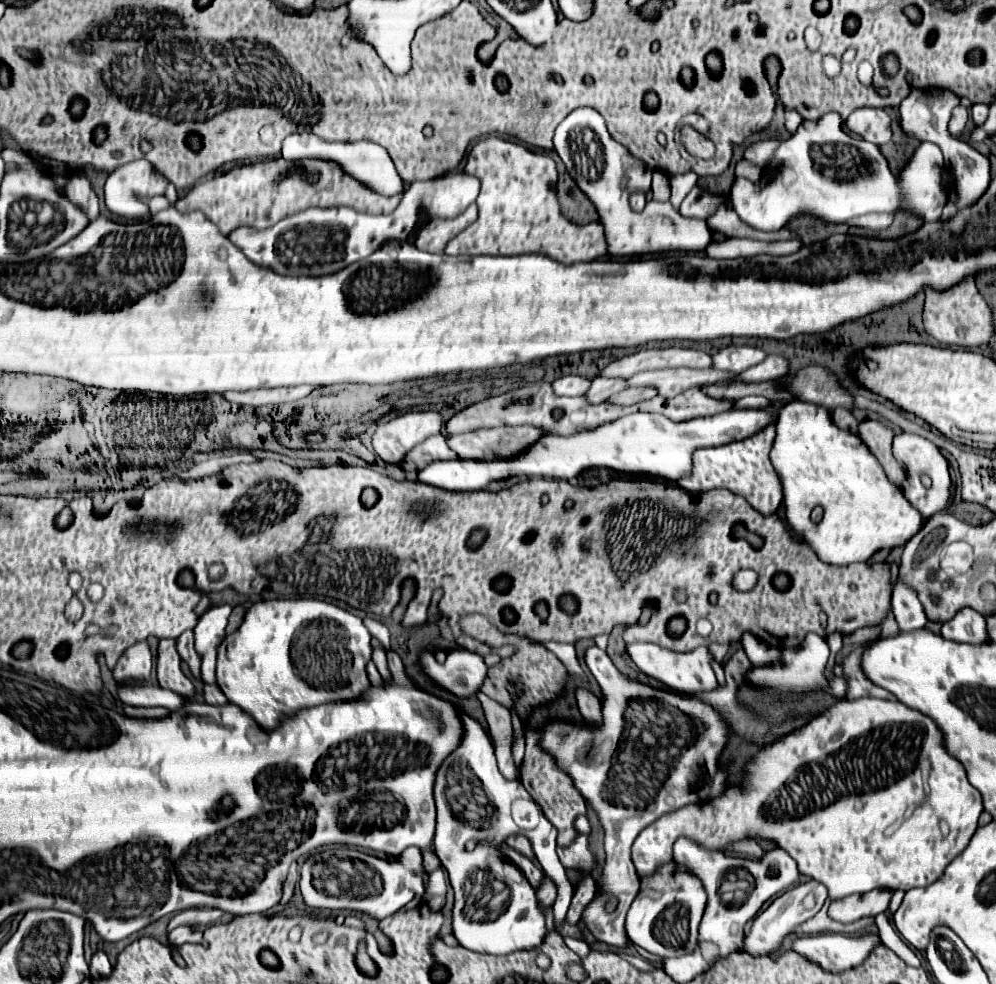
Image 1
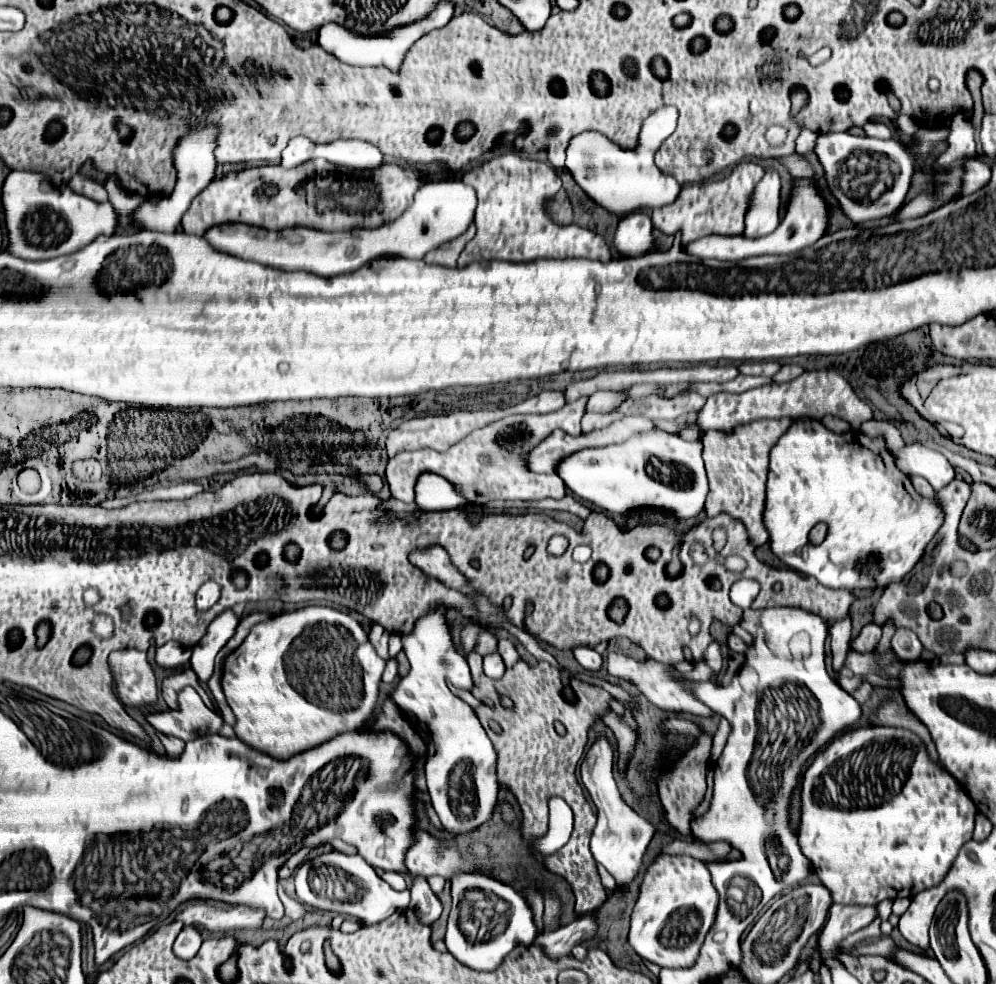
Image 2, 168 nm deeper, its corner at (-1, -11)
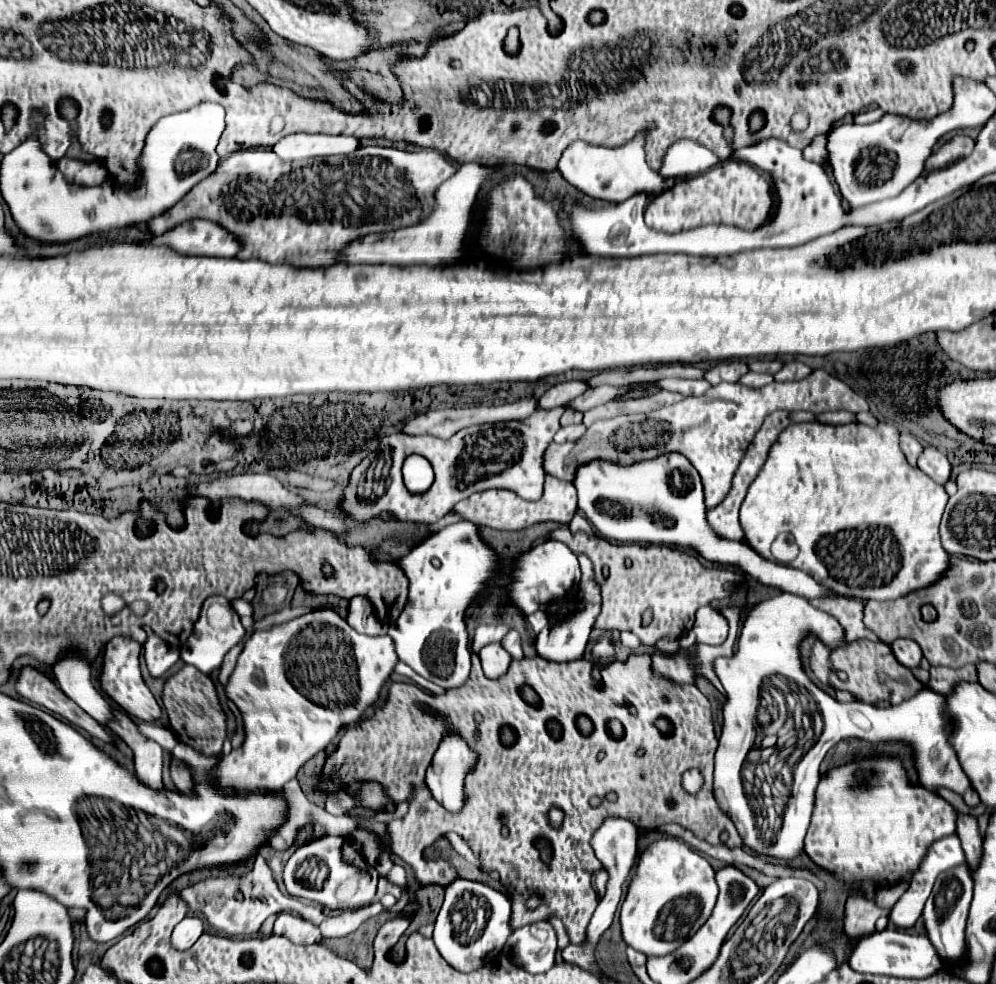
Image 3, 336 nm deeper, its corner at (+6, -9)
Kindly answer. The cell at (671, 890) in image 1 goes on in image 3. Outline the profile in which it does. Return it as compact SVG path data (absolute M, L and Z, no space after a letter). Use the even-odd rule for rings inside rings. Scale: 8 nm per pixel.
M659 839L641 853L621 905L623 939L647 957L669 955L699 931L709 919L715 901L717 883L709 861L681 839Z

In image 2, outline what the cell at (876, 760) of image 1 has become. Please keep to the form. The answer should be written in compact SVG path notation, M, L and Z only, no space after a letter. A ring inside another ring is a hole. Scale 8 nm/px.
M864 727L854 729L842 737L836 737L820 755L814 757L812 765L808 767L804 781L802 781L802 817L798 825L798 839L802 853L812 861L816 875L820 877L822 885L826 885L832 893L834 903L842 905L878 905L882 899L896 899L896 897L914 897L916 893L938 885L944 875L948 873L950 865L954 863L960 847L972 839L974 831L974 817L976 805L968 797L968 793L960 787L960 783L938 765L928 759L926 747L918 735L908 729L898 727Z

